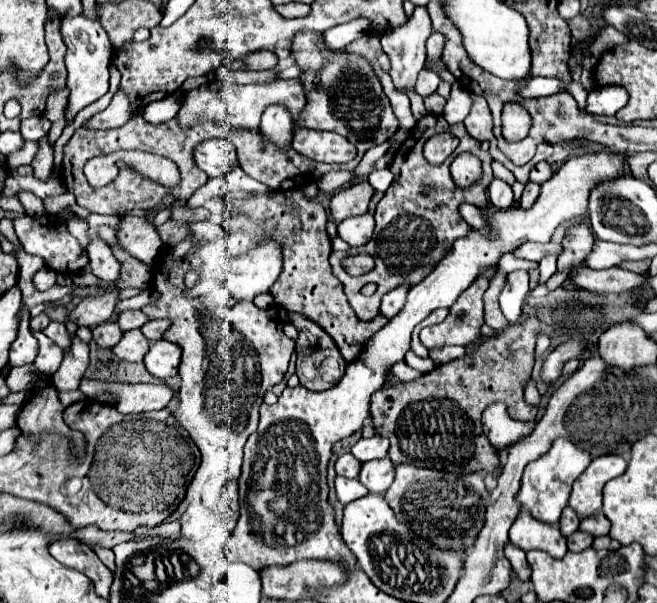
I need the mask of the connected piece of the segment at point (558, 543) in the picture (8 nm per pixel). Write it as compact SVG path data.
M524 510L518 514L516 522L510 528L510 542L526 552L544 550L554 558L562 558L568 552L566 538L562 536L558 526L544 524Z

